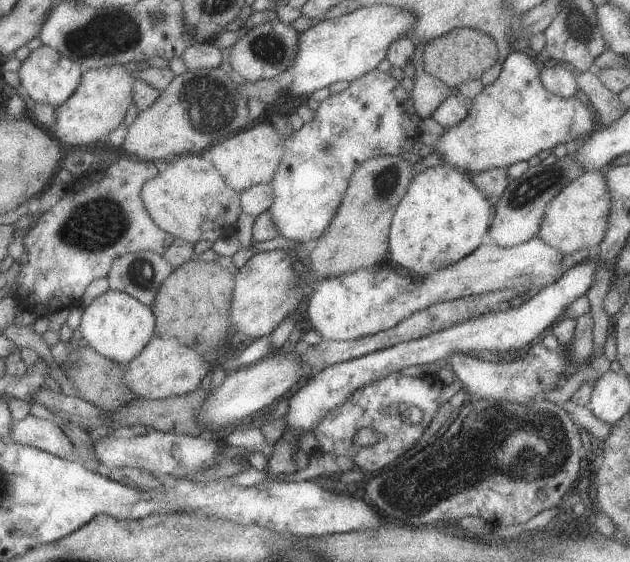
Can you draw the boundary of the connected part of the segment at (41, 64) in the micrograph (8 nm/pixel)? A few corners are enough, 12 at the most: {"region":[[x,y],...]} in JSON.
{"region":[[42,45],[18,72],[34,102],[58,108],[77,92],[77,61]]}

